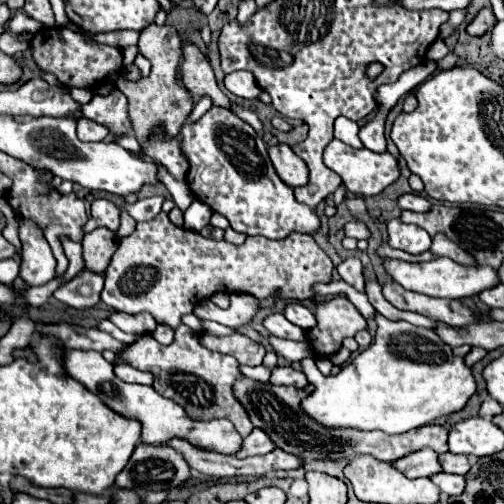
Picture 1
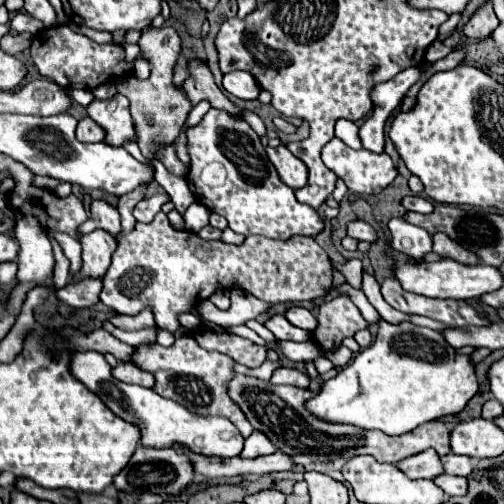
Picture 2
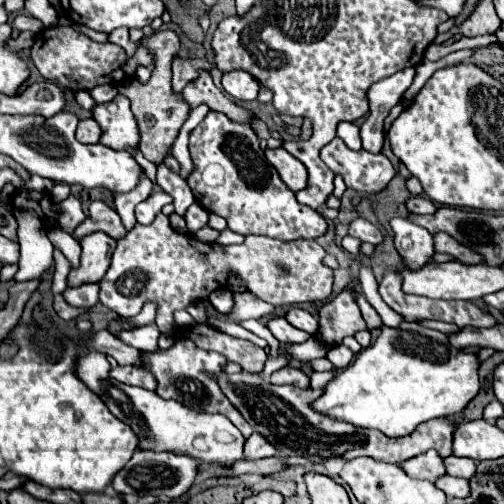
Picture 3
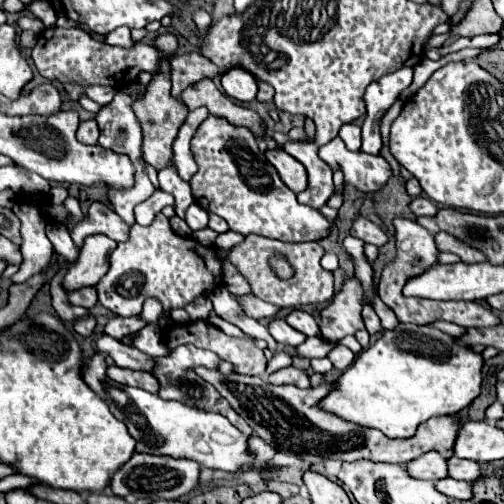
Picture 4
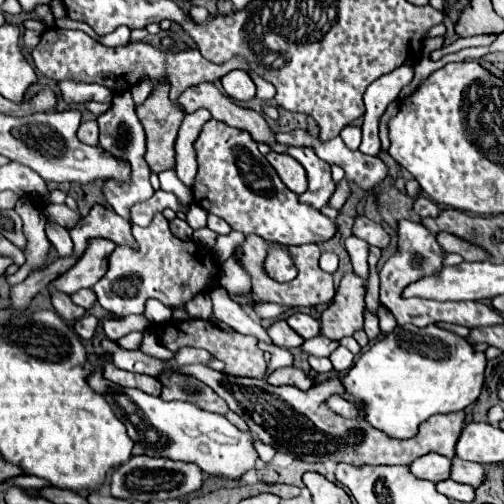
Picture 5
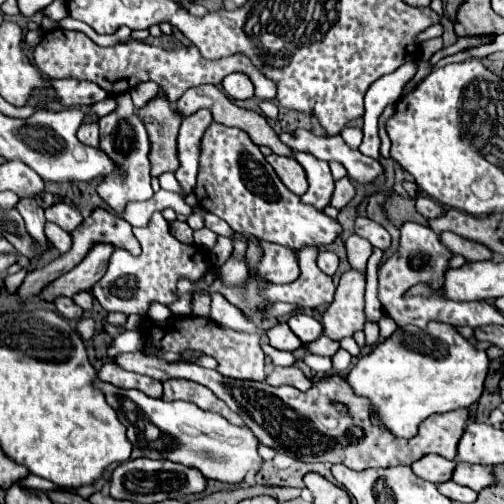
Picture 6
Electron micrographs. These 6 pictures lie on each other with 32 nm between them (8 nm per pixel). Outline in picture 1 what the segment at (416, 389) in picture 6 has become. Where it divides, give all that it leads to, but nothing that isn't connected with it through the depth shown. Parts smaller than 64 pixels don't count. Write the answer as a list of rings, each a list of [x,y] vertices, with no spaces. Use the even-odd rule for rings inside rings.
[[[376,314],[376,338],[366,350],[358,352],[336,376],[322,376],[312,358],[302,360],[302,372],[314,384],[314,392],[302,400],[304,412],[328,428],[356,428],[356,430],[382,430],[386,434],[404,434],[408,430],[430,424],[440,416],[448,416],[466,406],[468,398],[476,392],[476,380],[470,366],[462,356],[454,356],[452,348],[440,340],[430,328],[418,328],[408,322],[392,322]]]

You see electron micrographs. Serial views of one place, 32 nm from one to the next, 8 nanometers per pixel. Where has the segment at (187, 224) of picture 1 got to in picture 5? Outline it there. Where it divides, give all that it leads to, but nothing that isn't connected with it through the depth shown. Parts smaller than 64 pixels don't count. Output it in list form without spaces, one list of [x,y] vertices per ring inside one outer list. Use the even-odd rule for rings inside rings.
[[[190,204],[190,210],[186,214],[186,222],[190,224],[190,228],[198,230],[198,228],[204,228],[206,226],[206,212],[204,208],[200,208],[198,204]]]

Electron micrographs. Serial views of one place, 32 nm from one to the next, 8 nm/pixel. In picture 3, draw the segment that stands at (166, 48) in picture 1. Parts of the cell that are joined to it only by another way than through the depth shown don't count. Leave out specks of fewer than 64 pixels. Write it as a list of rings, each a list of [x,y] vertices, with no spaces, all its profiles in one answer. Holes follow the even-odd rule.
[[[162,30],[162,32],[154,32],[152,36],[146,36],[142,40],[142,44],[154,52],[152,78],[146,84],[138,82],[136,78],[128,80],[118,86],[118,92],[128,96],[132,102],[132,112],[134,112],[138,126],[140,126],[140,152],[144,154],[146,160],[160,166],[160,164],[164,164],[164,156],[168,156],[168,152],[170,152],[172,142],[176,140],[180,126],[186,122],[190,106],[184,102],[184,98],[180,94],[172,92],[172,84],[170,84],[170,78],[172,78],[170,66],[172,66],[172,60],[176,58],[176,52],[180,48],[178,36],[172,30]]]

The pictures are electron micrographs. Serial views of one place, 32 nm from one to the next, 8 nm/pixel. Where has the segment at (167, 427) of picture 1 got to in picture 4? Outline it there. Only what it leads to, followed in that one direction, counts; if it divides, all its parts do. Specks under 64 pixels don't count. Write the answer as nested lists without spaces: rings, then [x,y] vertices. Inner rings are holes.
[[[94,354],[86,360],[84,382],[110,406],[110,412],[128,426],[128,432],[136,440],[134,452],[172,456],[196,460],[202,468],[238,474],[244,466],[254,464],[254,454],[248,448],[248,436],[228,422],[222,414],[204,412],[184,402],[162,400],[158,394],[150,394],[142,388],[130,388],[116,384],[106,376],[104,354]]]

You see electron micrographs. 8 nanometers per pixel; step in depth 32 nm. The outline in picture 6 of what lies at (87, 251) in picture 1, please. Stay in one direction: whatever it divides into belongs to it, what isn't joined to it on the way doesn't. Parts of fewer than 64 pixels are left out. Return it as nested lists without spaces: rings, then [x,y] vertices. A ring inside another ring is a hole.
[[[96,244],[76,268],[72,268],[68,274],[60,276],[50,286],[46,286],[40,292],[40,298],[46,302],[54,302],[60,296],[72,298],[78,292],[90,290],[106,274],[112,252],[114,248],[110,244]]]

